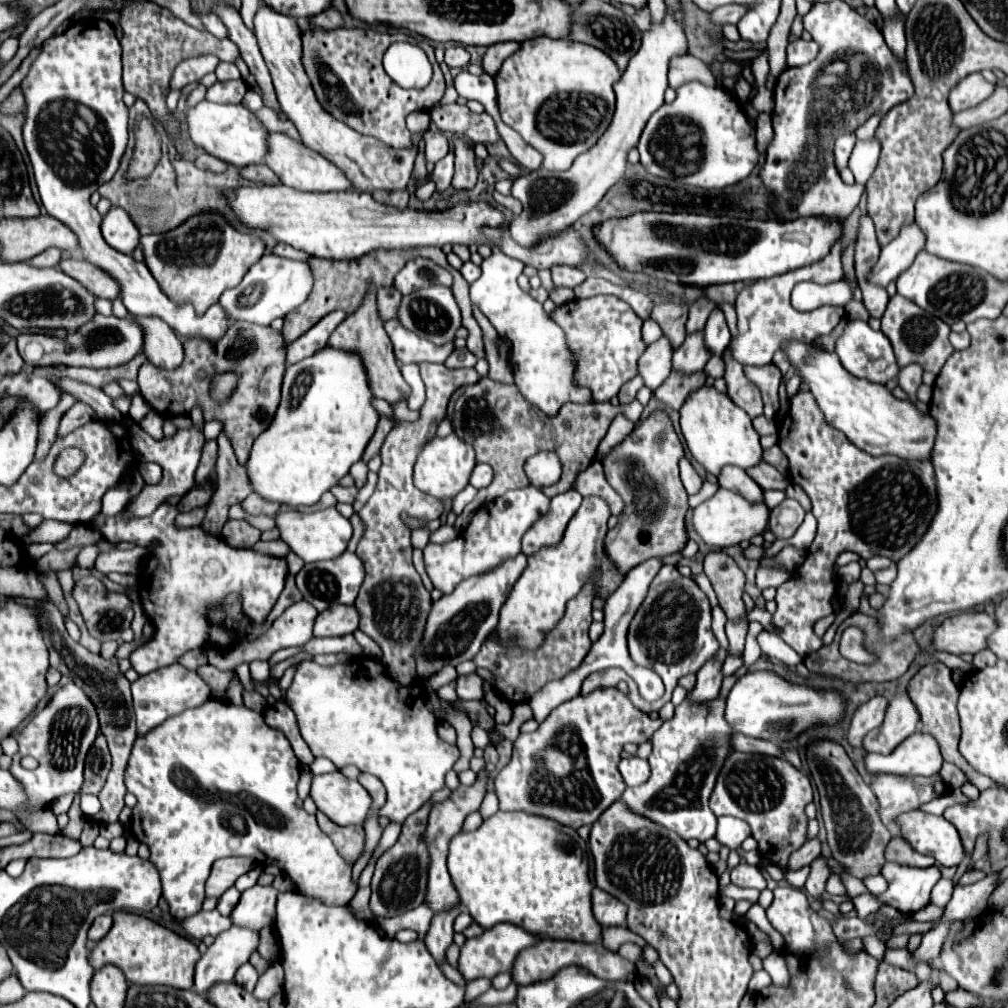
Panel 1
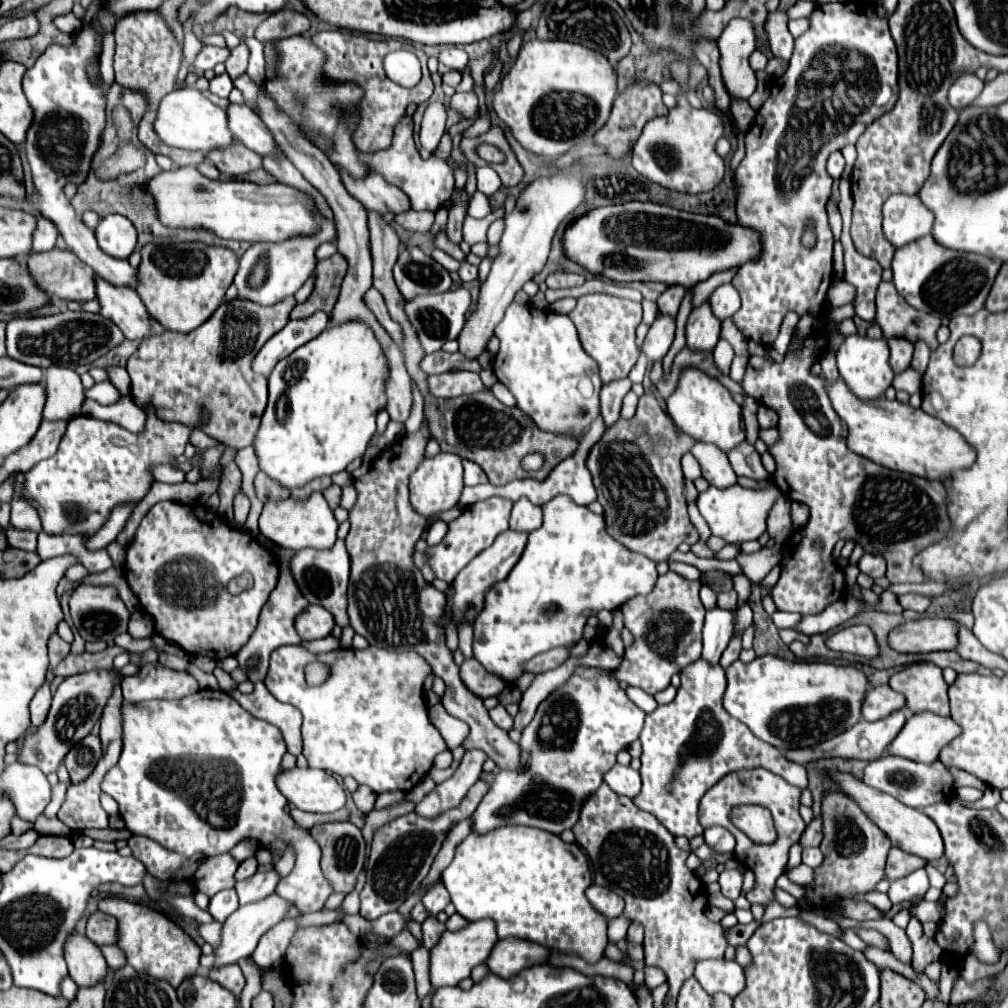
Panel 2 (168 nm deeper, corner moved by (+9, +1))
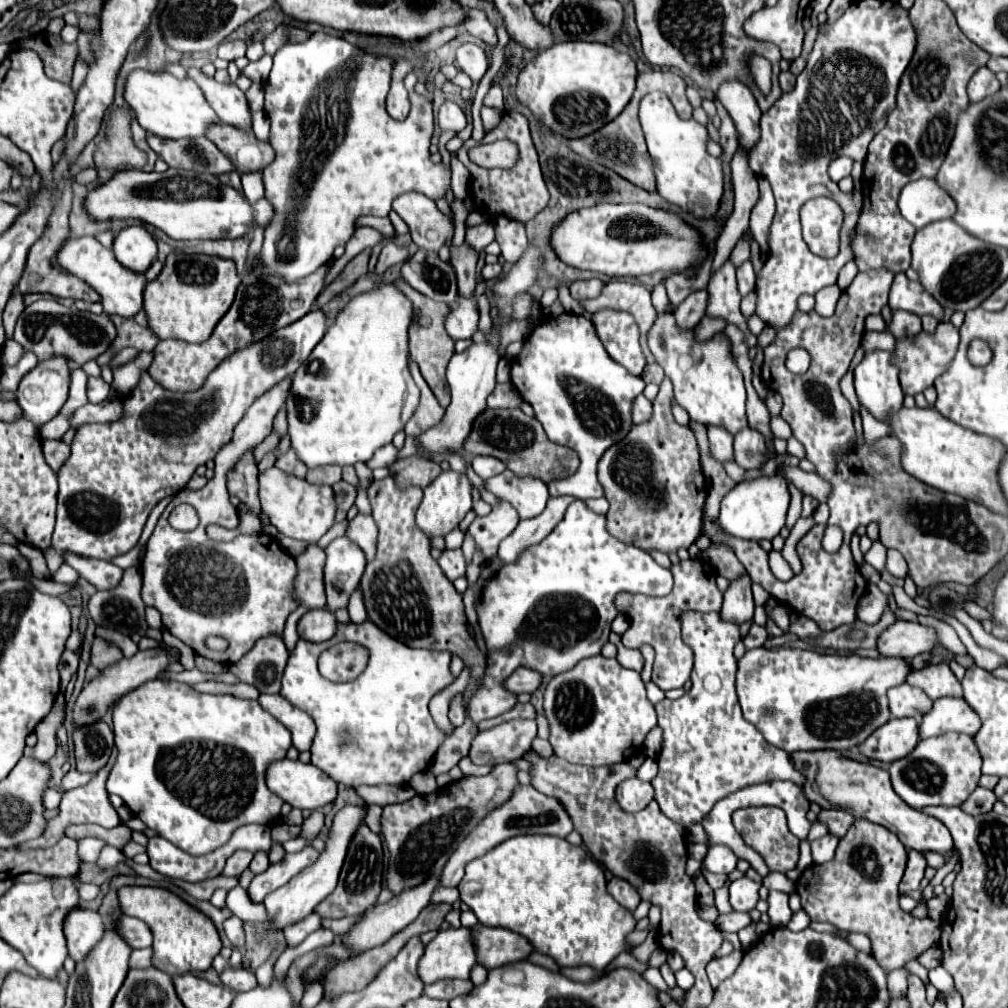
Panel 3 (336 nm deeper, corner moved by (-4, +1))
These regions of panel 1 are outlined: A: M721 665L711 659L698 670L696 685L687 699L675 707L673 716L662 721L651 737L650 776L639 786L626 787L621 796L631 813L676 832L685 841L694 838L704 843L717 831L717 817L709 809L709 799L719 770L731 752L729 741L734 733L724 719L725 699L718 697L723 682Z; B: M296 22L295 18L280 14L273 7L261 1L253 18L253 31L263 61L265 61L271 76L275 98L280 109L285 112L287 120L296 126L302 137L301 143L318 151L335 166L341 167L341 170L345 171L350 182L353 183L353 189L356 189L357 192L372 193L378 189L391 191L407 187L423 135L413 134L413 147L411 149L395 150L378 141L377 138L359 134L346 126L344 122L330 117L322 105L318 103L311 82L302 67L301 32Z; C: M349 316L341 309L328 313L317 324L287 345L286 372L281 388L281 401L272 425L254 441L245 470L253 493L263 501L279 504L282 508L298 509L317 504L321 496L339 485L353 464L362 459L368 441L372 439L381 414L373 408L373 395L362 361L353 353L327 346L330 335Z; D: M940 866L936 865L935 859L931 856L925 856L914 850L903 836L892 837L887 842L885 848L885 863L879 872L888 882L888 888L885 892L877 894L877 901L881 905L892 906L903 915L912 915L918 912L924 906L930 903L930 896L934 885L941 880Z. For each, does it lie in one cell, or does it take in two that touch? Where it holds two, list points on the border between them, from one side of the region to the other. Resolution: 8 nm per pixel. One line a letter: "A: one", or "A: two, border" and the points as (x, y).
A: two, border (717, 697), (705, 704), (693, 703), (687, 698)
B: one
C: two, border (326, 344), (316, 353), (287, 365)
D: two, border (885, 861), (895, 861), (917, 867), (927, 867), (935, 864)

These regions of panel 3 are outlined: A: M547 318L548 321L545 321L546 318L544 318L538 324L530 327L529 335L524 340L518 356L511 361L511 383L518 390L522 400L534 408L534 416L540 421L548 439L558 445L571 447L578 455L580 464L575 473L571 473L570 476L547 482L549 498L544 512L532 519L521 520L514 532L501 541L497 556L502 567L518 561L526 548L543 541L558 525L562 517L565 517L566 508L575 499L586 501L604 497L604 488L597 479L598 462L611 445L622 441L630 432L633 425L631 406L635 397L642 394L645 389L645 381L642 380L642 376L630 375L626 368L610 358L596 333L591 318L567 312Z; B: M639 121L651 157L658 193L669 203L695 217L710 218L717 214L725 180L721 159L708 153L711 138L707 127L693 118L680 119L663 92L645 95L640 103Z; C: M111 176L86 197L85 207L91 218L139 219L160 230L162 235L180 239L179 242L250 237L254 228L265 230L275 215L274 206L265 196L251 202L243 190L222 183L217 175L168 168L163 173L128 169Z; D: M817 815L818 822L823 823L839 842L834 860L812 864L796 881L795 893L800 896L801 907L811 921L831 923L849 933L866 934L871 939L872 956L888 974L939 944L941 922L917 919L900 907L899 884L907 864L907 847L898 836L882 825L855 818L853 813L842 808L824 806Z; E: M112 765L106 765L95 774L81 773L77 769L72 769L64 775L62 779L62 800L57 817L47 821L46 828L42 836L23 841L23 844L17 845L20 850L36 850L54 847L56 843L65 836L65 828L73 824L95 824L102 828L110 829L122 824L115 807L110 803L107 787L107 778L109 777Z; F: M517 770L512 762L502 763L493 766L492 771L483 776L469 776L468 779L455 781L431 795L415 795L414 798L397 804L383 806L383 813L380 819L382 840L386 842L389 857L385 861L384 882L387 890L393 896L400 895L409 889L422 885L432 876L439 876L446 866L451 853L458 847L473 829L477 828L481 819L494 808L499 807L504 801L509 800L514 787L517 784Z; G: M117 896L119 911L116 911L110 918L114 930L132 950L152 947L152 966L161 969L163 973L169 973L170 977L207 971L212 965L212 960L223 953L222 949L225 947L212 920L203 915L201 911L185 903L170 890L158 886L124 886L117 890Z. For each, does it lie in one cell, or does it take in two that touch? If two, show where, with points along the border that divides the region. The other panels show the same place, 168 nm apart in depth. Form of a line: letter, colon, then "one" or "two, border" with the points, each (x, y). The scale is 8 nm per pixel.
A: two, border (549, 497), (567, 494), (575, 498)
B: one
C: one
D: two, border (855, 818), (847, 829), (839, 840)
E: two, border (93, 774), (85, 784), (63, 792)
F: one
G: two, border (119, 911), (140, 918), (144, 922), (152, 935), (151, 946)

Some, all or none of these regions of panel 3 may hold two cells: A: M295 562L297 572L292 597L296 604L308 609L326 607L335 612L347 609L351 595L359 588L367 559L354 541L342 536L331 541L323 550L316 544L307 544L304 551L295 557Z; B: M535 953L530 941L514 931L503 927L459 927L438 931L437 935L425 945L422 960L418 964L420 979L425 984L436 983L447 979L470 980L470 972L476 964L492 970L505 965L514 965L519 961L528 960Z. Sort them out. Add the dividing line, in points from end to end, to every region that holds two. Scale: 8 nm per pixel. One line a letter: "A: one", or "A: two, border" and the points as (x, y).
A: two, border (323, 550), (325, 559), (322, 567), (322, 580), (326, 606)
B: two, border (471, 928), (475, 946), (478, 963)

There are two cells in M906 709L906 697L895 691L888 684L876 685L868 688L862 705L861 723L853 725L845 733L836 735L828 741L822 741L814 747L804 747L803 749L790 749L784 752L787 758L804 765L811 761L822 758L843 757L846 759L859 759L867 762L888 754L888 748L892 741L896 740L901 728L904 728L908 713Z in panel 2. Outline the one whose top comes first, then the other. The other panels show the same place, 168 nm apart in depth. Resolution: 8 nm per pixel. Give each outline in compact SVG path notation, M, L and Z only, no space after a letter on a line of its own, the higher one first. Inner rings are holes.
M888 684L868 688L862 705L862 720L877 721L906 709L906 697Z
M905 710L894 711L888 717L878 719L877 721L861 720L861 723L853 725L851 729L847 729L845 733L836 735L828 741L822 741L814 747L804 747L803 749L790 749L784 752L787 758L804 765L811 761L817 761L822 758L829 757L843 757L846 759L859 759L867 762L874 761L877 758L888 754L888 748L892 741L896 740L897 734L900 733L901 728L904 728L908 713Z

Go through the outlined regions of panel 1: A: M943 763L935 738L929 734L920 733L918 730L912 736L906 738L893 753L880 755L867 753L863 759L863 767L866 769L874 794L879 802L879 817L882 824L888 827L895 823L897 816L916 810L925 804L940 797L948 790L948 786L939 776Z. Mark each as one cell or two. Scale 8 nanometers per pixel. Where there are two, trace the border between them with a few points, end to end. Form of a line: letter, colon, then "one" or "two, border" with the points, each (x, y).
A: two, border (938, 774), (936, 773), (933, 776), (903, 777), (882, 773), (870, 778)

